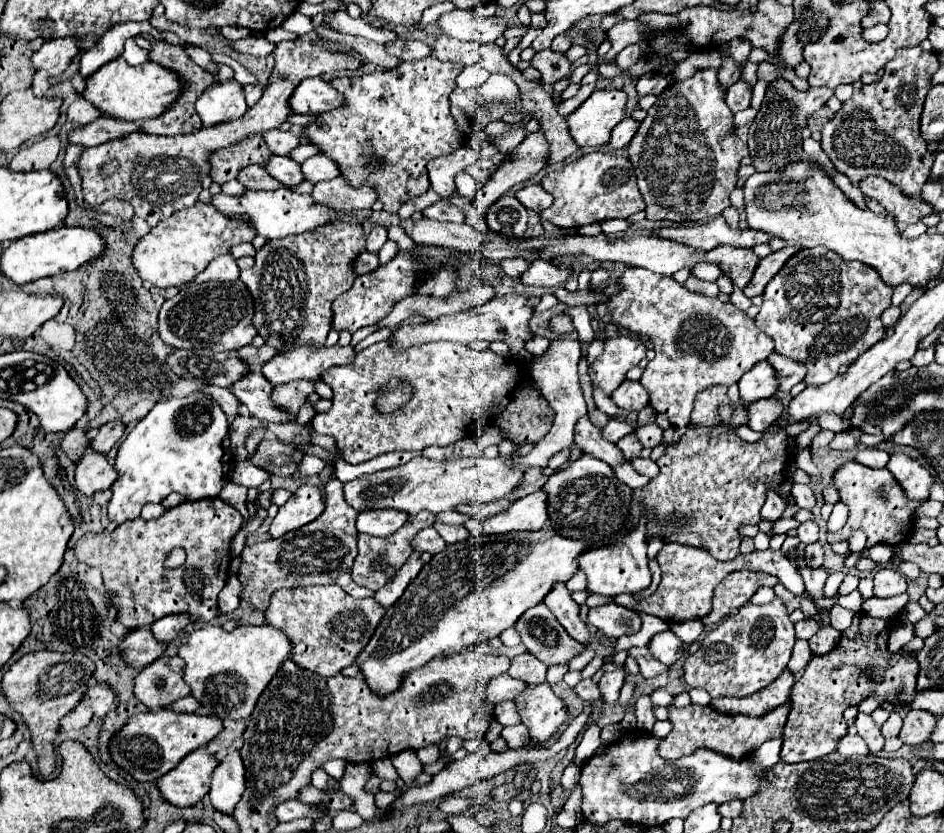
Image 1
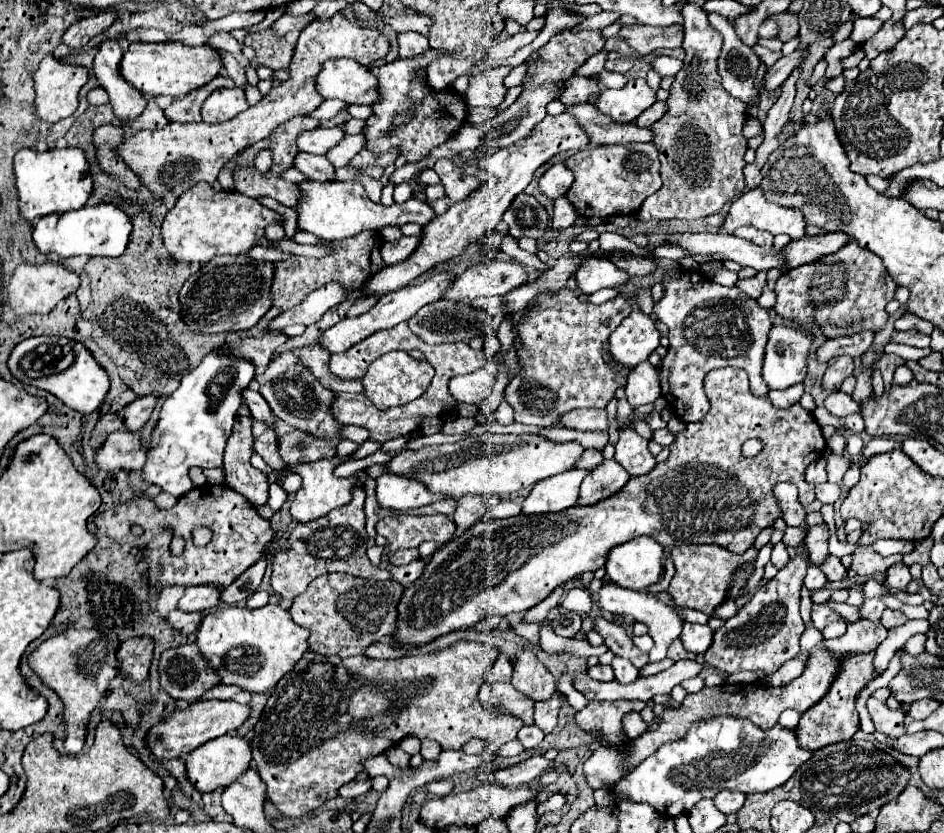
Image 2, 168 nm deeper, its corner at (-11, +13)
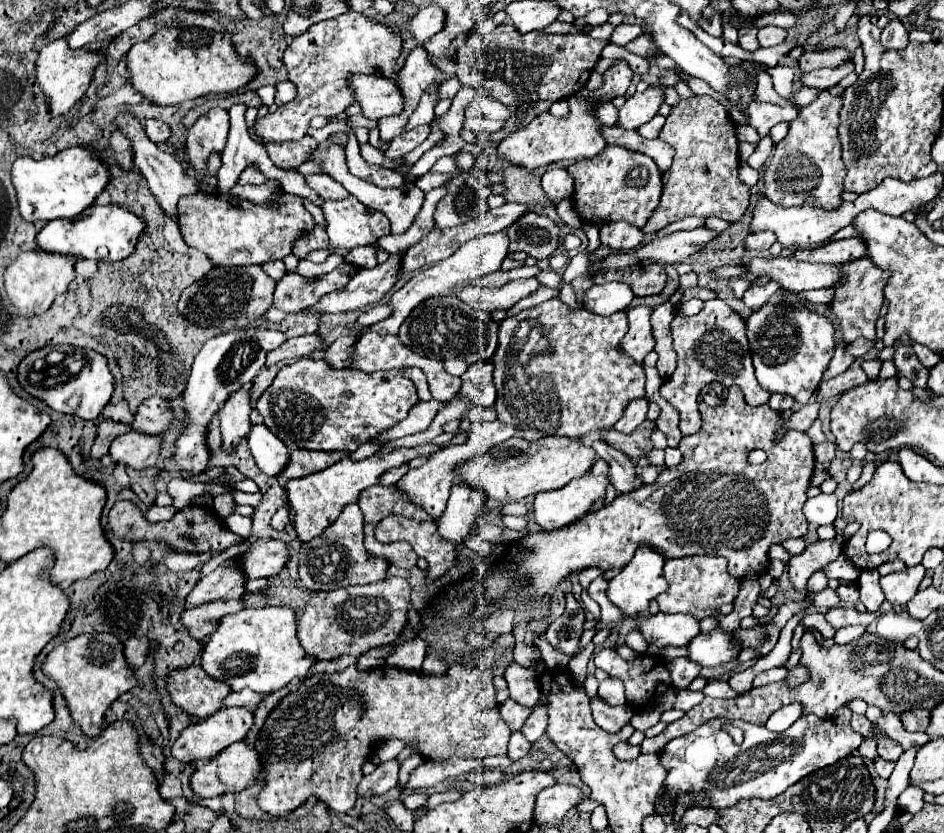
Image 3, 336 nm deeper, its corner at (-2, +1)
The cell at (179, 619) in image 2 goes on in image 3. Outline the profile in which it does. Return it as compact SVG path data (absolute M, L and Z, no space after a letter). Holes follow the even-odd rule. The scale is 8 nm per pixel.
M218 600L218 602L208 602L202 606L196 606L192 610L186 610L182 614L182 624L190 630L190 634L196 640L208 638L216 628L220 618L226 614L234 614L244 608L244 600Z

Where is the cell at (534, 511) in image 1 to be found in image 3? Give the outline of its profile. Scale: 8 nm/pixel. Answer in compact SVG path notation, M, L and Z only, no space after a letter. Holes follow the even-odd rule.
M586 474L562 490L540 492L534 500L534 518L544 530L560 530L586 516L606 496L608 476Z

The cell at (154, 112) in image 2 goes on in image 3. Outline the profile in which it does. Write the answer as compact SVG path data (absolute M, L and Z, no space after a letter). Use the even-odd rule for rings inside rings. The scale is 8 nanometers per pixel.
M146 120L146 134L154 144L164 144L170 138L170 126L162 120Z

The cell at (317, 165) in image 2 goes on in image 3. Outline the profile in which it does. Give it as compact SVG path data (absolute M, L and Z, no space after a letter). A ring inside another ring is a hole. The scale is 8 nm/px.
M318 174L318 176L306 176L308 186L324 200L342 200L346 196L350 196L342 184L338 184L334 178L330 178L328 174Z

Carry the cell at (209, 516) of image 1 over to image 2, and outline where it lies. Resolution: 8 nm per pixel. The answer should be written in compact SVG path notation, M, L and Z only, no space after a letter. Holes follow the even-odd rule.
M225 484L193 488L191 492L181 496L179 502L169 510L159 510L153 500L145 496L135 496L113 510L97 514L93 524L99 536L107 536L121 546L129 544L133 550L137 550L139 556L147 560L149 586L159 590L167 586L203 584L213 584L219 586L219 590L225 590L241 572L245 572L253 562L261 558L267 542L275 538L275 530L267 520L257 514L257 508ZM129 524L139 524L143 528L143 536L135 538L129 532ZM201 526L207 526L213 532L213 538L207 546L197 548L193 544L193 532ZM173 536L181 536L185 540L185 552L181 556L169 554L169 544Z

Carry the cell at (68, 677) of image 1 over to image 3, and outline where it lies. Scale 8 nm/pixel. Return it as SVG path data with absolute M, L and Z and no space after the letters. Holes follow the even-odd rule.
M82 634L60 644L46 656L42 670L62 688L74 722L88 736L98 736L104 712L118 700L120 694L138 686L134 670L124 658L124 644L112 634Z

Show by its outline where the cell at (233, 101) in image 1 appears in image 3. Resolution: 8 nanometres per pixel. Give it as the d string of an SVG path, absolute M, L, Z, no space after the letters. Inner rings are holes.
M214 108L186 132L188 162L192 164L196 176L210 186L217 186L217 178L208 174L206 162L212 152L220 154L224 150L228 128L230 128L228 112L222 108Z

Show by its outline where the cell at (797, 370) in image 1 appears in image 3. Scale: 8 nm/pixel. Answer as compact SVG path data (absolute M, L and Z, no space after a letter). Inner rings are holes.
M858 338L858 340L854 340L854 342L848 344L848 352L854 354L856 358L864 356L864 354L866 354L868 350L872 350L872 348L874 348L874 342L872 342L872 340L866 340L866 338Z

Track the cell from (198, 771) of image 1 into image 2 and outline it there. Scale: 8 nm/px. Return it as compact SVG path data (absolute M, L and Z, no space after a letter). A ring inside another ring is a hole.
M225 734L219 736L211 742L205 742L203 746L195 748L187 758L185 758L185 768L187 768L187 778L189 782L199 790L199 792L213 792L217 788L229 786L235 778L239 778L251 762L251 748L249 742L237 734Z

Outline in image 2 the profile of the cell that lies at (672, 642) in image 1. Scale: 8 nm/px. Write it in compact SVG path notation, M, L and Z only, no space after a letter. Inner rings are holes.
M685 622L679 640L683 642L683 646L685 646L689 652L693 652L693 654L703 654L703 652L711 646L713 630L711 630L709 626Z

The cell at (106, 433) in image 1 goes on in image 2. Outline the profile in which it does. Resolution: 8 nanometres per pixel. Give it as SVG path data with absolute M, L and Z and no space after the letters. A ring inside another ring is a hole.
M155 396L137 398L135 402L127 404L127 406L123 408L123 424L125 424L125 430L137 432L137 430L149 420L155 404L157 404L157 398L155 398Z

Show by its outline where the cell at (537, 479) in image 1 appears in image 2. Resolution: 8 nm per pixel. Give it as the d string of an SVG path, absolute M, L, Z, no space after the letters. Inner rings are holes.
M586 449L583 453L581 459L575 465L575 468L583 468L583 469L593 469L595 466L598 466L601 462L603 462L604 456L602 456L602 452L600 450L595 449Z

